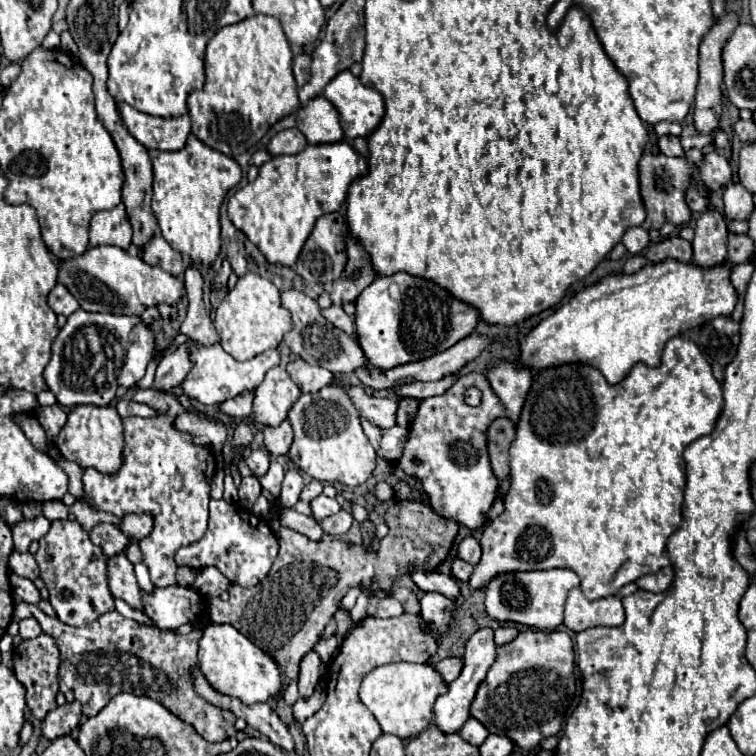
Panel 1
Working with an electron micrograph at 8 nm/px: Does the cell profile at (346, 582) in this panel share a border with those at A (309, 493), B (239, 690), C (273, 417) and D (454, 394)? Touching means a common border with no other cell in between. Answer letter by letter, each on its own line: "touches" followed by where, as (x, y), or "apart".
A: apart
B: touches (256, 645)
C: apart
D: touches (440, 514)

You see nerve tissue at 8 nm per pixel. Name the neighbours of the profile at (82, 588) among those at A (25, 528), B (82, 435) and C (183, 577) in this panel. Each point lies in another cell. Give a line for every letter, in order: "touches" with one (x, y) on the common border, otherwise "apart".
A: touches (46, 532)
B: apart
C: apart

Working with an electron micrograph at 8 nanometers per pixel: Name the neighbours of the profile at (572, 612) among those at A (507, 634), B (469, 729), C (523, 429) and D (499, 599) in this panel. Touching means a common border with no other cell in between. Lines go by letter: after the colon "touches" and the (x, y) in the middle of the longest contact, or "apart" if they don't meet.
A: apart
B: apart
C: touches (593, 599)
D: touches (565, 602)

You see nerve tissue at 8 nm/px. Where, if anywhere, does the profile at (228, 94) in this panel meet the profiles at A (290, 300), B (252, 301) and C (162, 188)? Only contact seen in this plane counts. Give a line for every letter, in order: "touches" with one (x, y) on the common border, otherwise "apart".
A: apart
B: apart
C: touches (210, 146)

